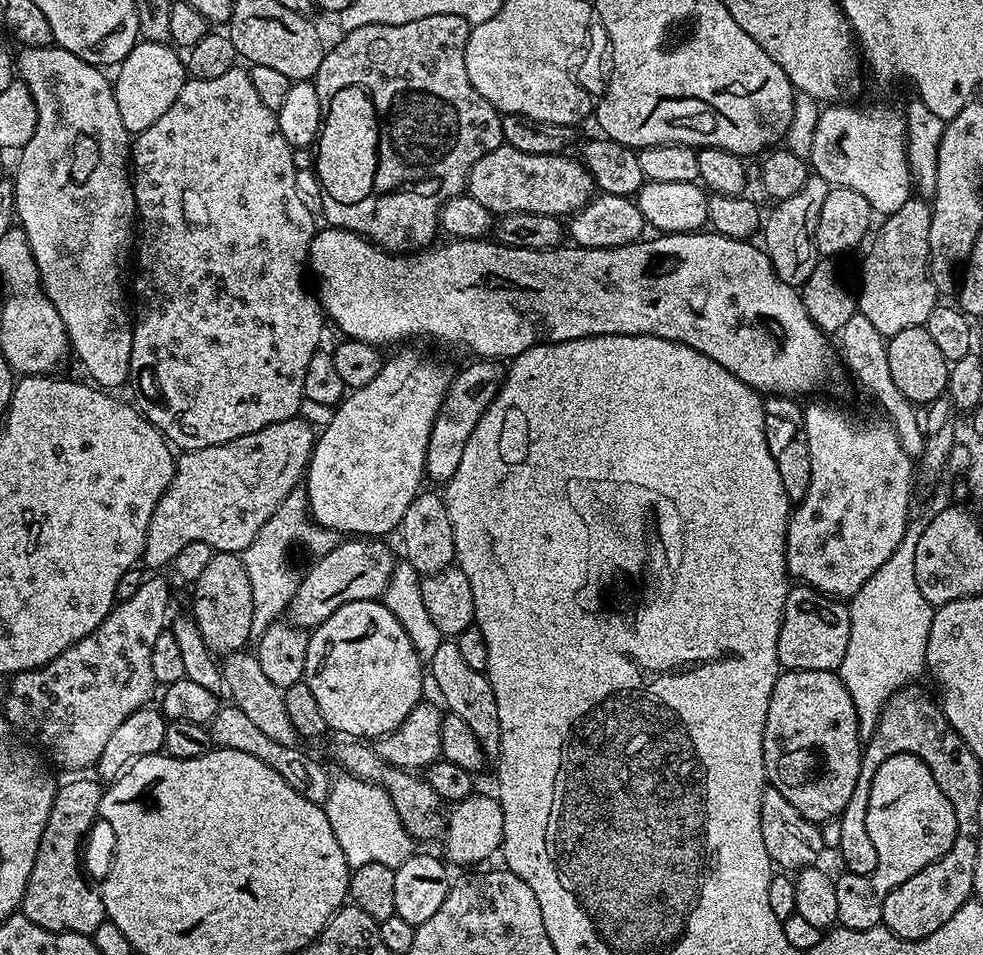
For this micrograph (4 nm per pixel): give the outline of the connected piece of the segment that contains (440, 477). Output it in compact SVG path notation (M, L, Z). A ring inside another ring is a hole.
M477 359L476 364L468 364L460 373L451 377L448 385L448 393L444 396L442 406L438 410L438 418L434 418L434 426L430 430L430 442L426 446L426 466L424 471L429 481L440 484L436 486L447 485L450 478L454 478L454 470L458 470L458 462L462 462L462 450L466 450L466 438L474 434L474 426L478 426L478 418L486 414L490 402L498 394L501 384L506 375L505 369L497 361Z

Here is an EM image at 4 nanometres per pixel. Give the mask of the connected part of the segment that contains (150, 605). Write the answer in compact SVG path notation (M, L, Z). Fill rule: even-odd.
M149 575L133 597L119 601L89 636L74 642L74 646L58 654L58 658L29 672L18 672L7 681L8 697L4 700L3 719L8 720L21 737L39 745L46 756L48 751L47 759L53 765L56 763L60 768L69 768L72 774L79 773L76 772L79 768L91 769L98 762L110 734L114 734L114 730L118 730L130 714L145 707L151 701L148 699L152 691L157 691L150 654L154 651L158 634L166 630L166 621L170 616L168 584L160 576L163 575Z

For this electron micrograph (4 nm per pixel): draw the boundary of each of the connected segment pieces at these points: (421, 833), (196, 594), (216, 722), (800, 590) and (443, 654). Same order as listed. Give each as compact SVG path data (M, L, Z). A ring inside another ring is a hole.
M344 742L336 752L336 760L344 767L341 769L347 775L377 784L390 796L402 826L416 842L436 839L439 841L445 835L446 816L444 812L440 813L442 807L440 796L434 794L434 790L430 790L430 786L419 775L403 768L390 766L382 758L378 758L375 747L368 742Z
M213 551L206 570L195 582L190 614L202 630L202 638L217 657L241 651L250 641L250 620L254 612L249 575L241 557L235 552Z
M221 706L216 712L216 717L212 719L210 731L215 747L242 750L242 754L254 754L254 758L266 762L270 770L278 770L278 774L282 774L282 778L286 778L286 782L290 782L290 786L294 786L294 790L298 790L302 798L319 805L325 803L332 780L327 770L314 757L303 752L303 747L291 748L282 746L282 742L274 742L274 738L262 734L262 730L258 730L258 726L254 726L254 722L250 722L250 718L246 718L246 714L242 714L242 710L235 706Z
M807 586L789 587L776 643L781 669L836 672L846 658L846 642L850 642L850 614L843 599L824 596Z
M444 638L441 644L432 652L432 668L430 664L430 680L436 683L440 691L439 699L448 712L458 714L470 730L474 730L474 738L478 738L480 749L485 757L496 758L500 754L500 739L502 738L502 726L498 726L498 702L494 698L494 686L490 686L487 675L472 669L462 659L458 651L455 639ZM444 699L444 700L443 700Z

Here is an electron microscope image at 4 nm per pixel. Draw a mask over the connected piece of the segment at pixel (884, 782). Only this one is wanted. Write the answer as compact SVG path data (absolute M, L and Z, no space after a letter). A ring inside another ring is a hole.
M894 754L878 766L874 774L874 782L870 790L870 802L866 806L864 815L864 829L866 834L870 834L870 842L874 842L876 851L876 865L869 876L854 874L845 871L844 876L835 877L836 893L838 894L838 924L841 928L850 930L870 930L877 927L882 921L882 906L890 894L906 878L914 878L926 866L938 862L942 854L954 846L956 835L956 815L954 806L950 806L950 798L942 794L942 789L938 787L938 782L934 782L934 774L930 766L922 758L914 754Z

